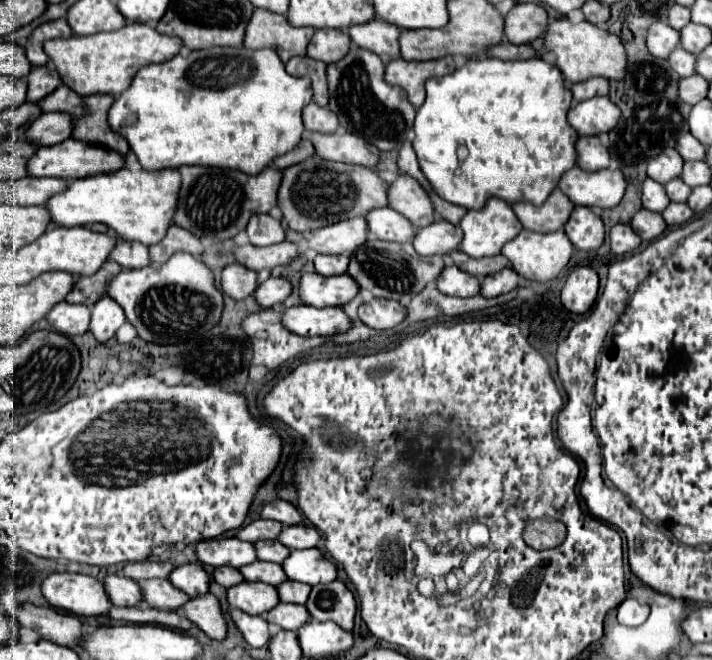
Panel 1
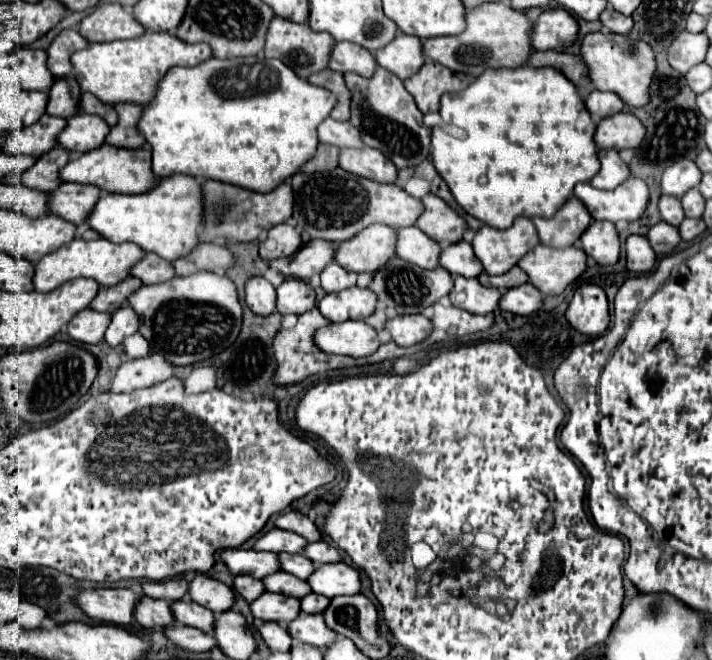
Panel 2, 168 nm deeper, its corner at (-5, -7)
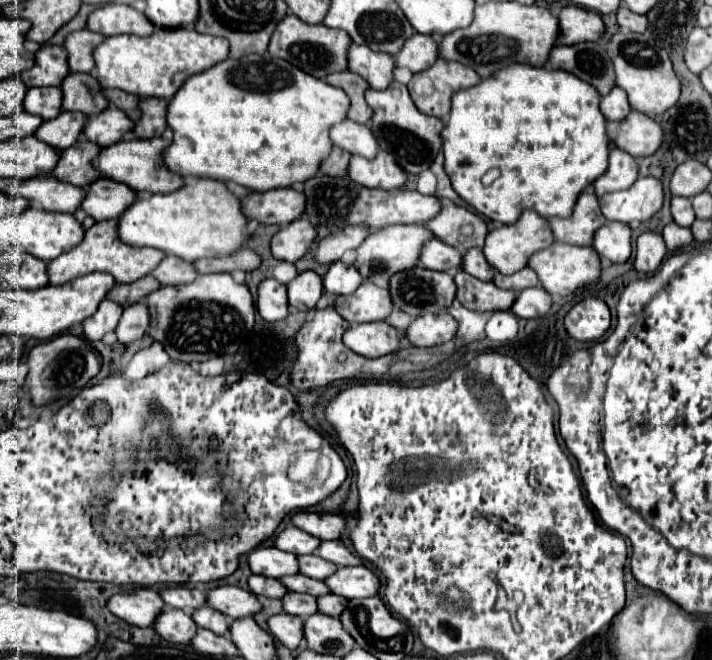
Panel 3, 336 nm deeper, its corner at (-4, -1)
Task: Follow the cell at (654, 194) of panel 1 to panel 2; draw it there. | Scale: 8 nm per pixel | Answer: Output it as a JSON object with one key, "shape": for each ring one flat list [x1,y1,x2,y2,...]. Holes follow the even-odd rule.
{"shape":[[661,196,657,206,659,206,661,218,663,218,667,224,671,224,671,226,679,226,681,220,685,218,679,198,673,198,673,196]]}

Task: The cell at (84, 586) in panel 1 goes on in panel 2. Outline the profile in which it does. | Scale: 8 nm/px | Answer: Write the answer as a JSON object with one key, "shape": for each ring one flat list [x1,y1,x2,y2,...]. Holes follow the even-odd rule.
{"shape":[[101,588,91,594,79,592,73,602,93,620,125,626,133,620,133,604,137,594,127,588]]}

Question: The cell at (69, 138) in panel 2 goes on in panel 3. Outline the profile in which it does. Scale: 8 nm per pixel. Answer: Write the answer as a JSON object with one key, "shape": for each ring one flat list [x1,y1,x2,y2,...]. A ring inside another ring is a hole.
{"shape":[[112,106,100,112,96,118,88,120,84,134,90,142,106,148,124,140,126,134,132,134,132,120,122,110]]}

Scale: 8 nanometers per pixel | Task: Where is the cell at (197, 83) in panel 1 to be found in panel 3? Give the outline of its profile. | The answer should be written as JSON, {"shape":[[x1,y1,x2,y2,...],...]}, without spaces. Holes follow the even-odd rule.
{"shape":[[248,54,240,60,228,58,206,72,190,76,168,104,166,118,174,132,174,142,164,150,164,162,180,176,204,176,220,182,230,180,254,192,302,184,312,178,320,162,328,158,328,150,332,150,328,130,346,120,348,106,350,102,344,90,304,74,290,62,258,54]]}

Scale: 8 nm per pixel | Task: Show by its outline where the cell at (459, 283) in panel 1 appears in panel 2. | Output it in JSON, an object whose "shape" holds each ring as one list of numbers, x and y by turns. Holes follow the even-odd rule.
{"shape":[[455,276,455,286,449,294,453,306,473,312,473,314,489,314,497,308,501,292,497,288,481,286,475,278]]}

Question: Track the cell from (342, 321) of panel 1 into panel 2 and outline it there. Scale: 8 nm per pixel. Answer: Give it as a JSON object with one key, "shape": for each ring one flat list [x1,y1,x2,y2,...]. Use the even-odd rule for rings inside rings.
{"shape":[[363,320,327,324,313,334,313,342,327,354,345,354,353,358,369,356,377,350,377,332]]}

